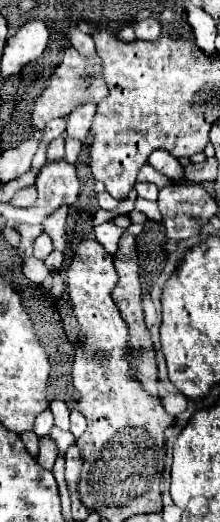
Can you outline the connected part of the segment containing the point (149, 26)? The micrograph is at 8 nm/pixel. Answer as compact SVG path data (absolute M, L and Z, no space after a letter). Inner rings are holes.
M153 16L143 22L135 22L133 30L135 30L135 36L141 40L155 40L161 36L161 24Z

